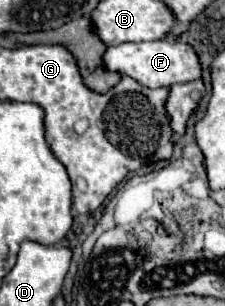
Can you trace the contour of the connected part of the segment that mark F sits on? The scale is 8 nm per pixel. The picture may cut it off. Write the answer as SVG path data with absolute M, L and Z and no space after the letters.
M153 40L153 42L135 42L135 44L117 44L109 46L105 56L105 68L117 70L121 74L127 74L135 80L139 80L143 86L149 88L161 88L161 86L173 86L179 82L189 82L201 76L203 68L199 62L197 52L193 46L185 42L173 42L173 40Z

